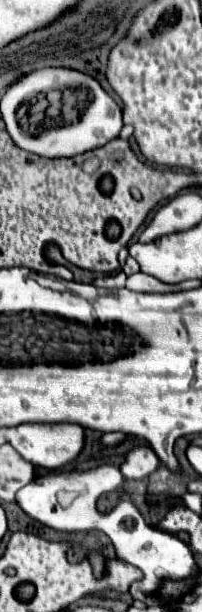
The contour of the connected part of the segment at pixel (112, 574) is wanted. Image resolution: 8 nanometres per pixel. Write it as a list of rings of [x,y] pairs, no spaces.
[[[108,560],[106,562],[106,574],[98,580],[98,592],[116,590],[120,594],[126,594],[128,586],[140,578],[142,578],[142,574],[134,566],[128,566],[120,560]]]

